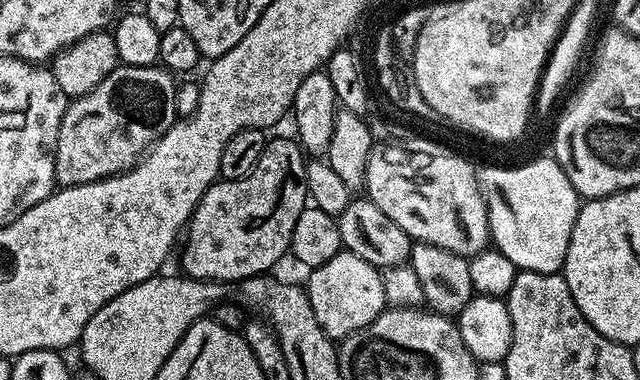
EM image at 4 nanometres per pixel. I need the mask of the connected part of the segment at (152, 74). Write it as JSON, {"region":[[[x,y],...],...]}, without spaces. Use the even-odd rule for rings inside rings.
{"region":[[[133,65],[116,67],[108,77],[101,79],[101,83],[97,83],[97,87],[93,87],[93,91],[89,91],[83,97],[74,98],[68,104],[71,106],[64,111],[63,118],[59,121],[59,134],[56,137],[54,134],[53,137],[55,179],[60,186],[84,185],[101,177],[110,177],[128,168],[132,158],[142,154],[145,146],[155,139],[161,129],[159,120],[163,118],[159,108],[159,97],[163,97],[163,93],[173,93],[172,74],[157,68],[159,67]]]}

